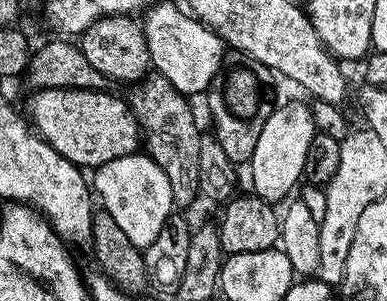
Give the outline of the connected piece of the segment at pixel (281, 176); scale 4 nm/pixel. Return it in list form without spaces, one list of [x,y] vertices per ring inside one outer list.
[[[308,104],[285,105],[278,110],[272,110],[263,125],[249,162],[254,194],[275,205],[283,200],[294,186],[295,189],[298,186],[297,181],[300,182],[304,176],[307,150],[316,132]]]

